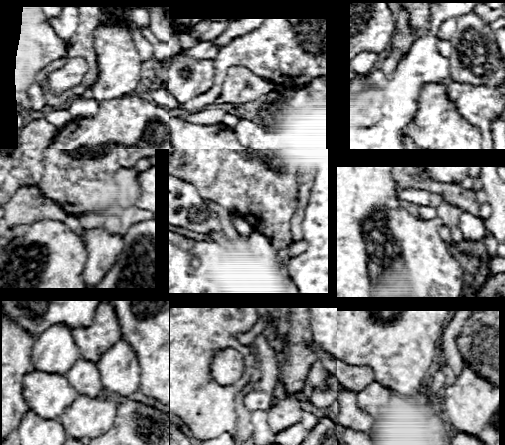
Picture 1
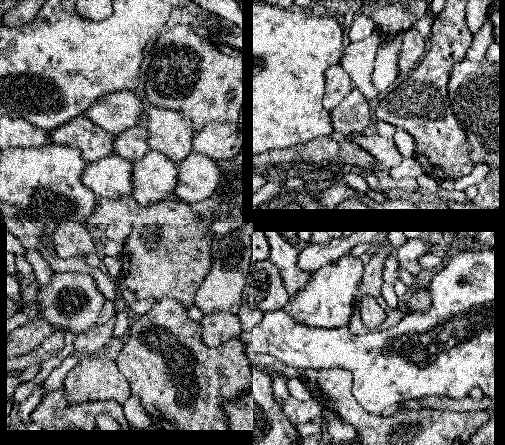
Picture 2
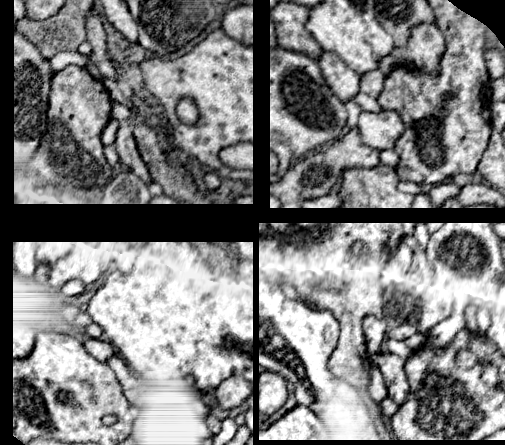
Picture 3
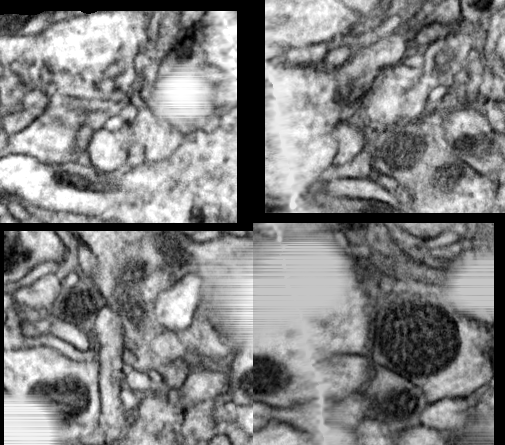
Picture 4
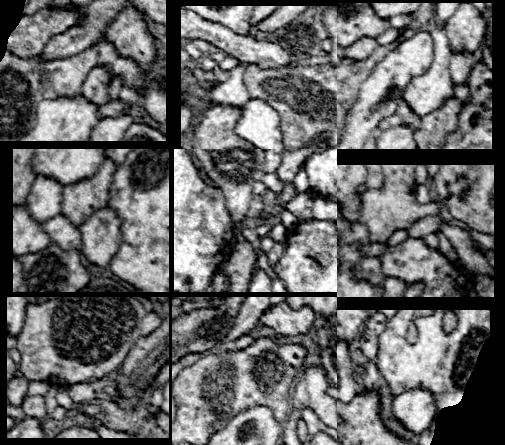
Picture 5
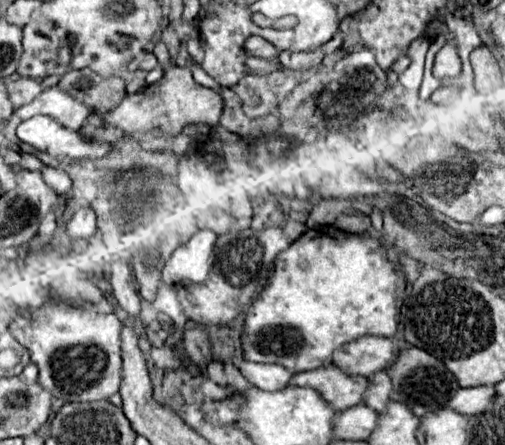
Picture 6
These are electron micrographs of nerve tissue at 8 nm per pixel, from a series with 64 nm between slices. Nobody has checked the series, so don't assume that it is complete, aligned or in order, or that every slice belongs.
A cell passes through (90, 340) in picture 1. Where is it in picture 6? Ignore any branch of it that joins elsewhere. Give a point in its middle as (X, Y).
(338, 391)

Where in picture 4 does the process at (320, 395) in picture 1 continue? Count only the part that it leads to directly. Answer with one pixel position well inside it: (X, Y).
(361, 167)

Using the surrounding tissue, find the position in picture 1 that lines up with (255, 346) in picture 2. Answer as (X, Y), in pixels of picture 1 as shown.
(417, 43)

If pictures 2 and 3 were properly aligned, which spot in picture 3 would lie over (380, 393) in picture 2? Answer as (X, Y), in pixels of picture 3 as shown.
(317, 324)

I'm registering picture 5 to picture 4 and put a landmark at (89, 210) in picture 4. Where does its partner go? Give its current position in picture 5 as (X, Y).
(349, 105)

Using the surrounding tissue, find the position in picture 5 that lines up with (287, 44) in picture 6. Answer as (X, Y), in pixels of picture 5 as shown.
(390, 325)

